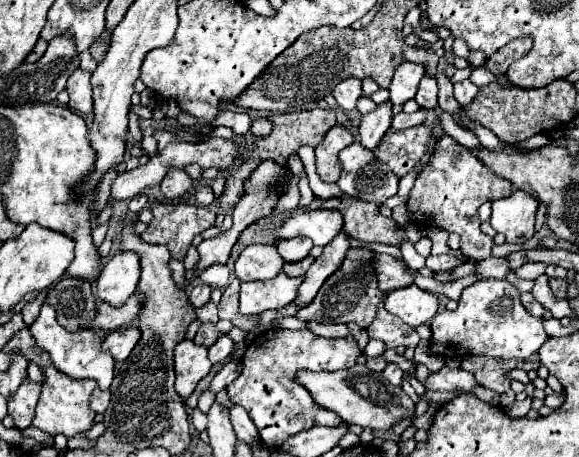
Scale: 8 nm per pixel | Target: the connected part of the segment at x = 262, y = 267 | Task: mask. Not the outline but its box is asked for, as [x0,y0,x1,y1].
[234,244,284,282]

